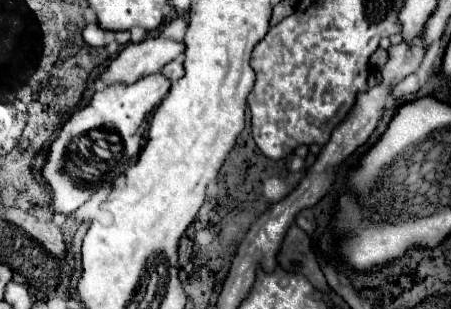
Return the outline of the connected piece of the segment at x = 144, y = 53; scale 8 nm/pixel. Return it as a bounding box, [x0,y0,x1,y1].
[99,37,185,85]

